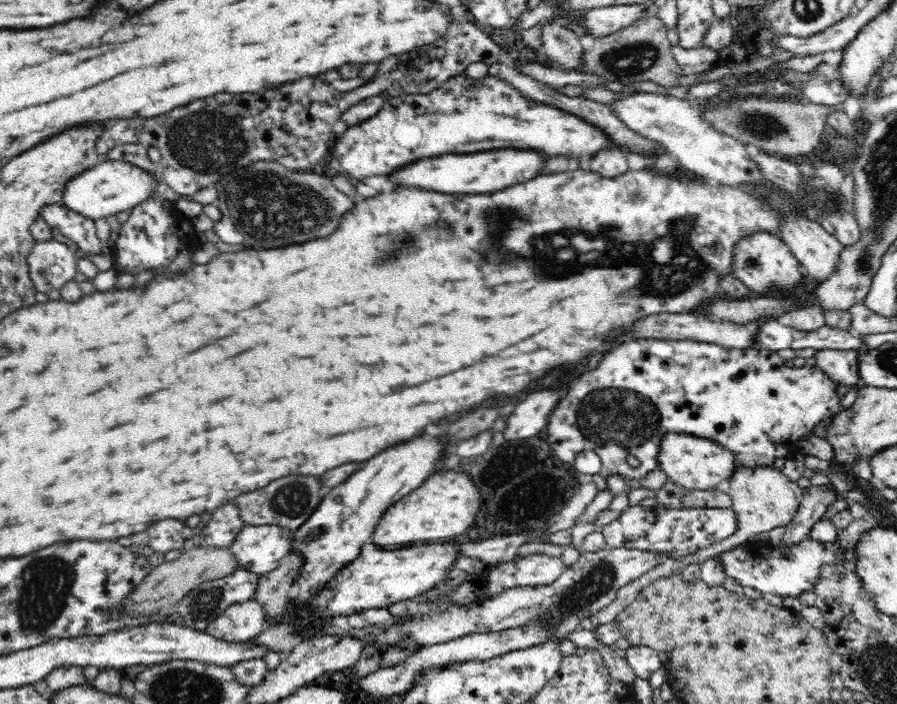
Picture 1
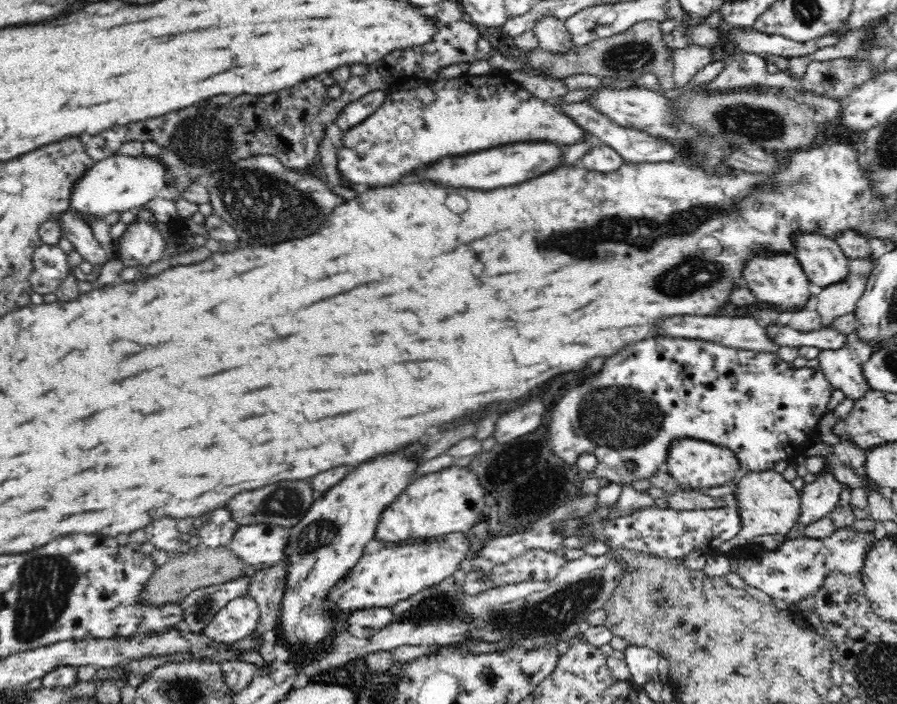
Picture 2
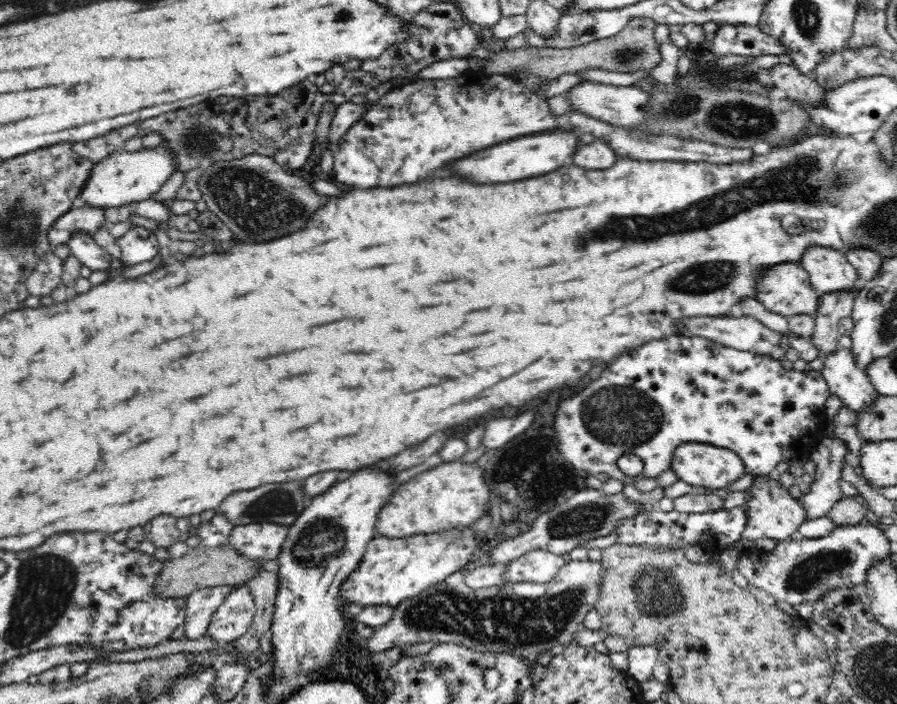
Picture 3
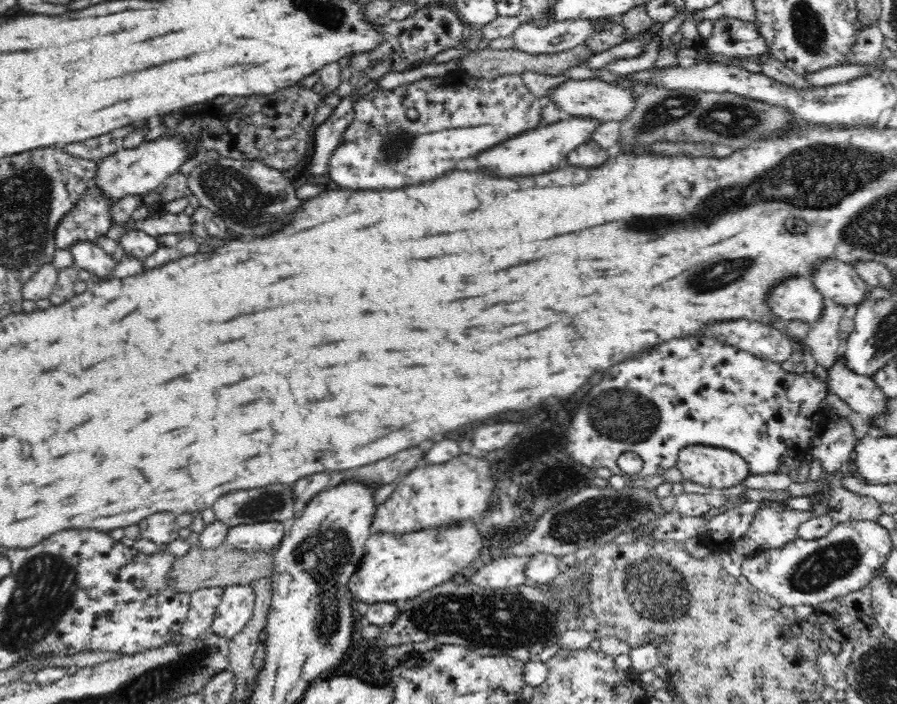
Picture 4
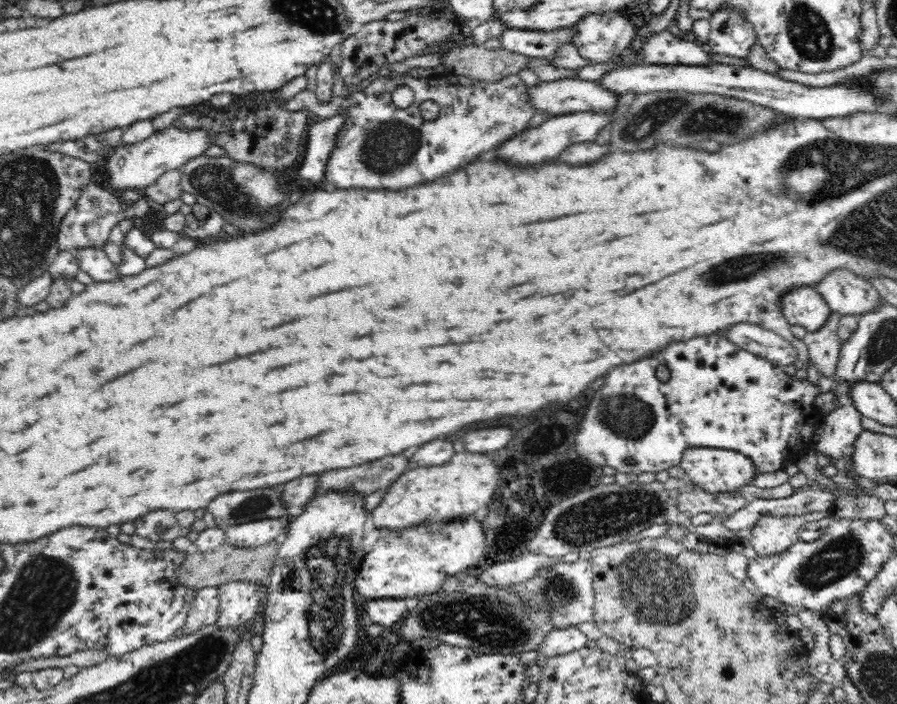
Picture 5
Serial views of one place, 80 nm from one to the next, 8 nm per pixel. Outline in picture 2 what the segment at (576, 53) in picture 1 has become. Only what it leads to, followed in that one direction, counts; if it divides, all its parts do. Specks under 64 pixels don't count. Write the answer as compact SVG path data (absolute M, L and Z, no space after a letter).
M544 14L538 19L532 31L538 37L540 47L552 52L566 52L575 47L570 41L570 34L565 28L564 21L551 14Z

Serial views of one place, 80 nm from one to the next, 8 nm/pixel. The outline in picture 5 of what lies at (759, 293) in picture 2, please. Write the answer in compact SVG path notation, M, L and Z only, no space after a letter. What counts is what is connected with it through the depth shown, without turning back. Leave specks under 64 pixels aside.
M812 287L787 292L781 298L781 307L791 325L798 325L808 333L822 329L833 312L823 296Z

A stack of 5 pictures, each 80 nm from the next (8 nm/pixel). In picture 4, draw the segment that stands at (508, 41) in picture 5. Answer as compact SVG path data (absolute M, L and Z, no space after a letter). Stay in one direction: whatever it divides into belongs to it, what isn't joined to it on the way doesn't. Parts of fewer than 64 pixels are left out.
M564 20L544 26L524 23L510 36L514 42L512 48L533 55L573 49L601 28L601 22L596 26L593 22L594 20Z

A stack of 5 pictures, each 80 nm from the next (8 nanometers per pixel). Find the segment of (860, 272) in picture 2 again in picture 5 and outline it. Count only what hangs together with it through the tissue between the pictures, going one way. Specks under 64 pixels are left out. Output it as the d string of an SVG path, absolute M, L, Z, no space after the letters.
M832 312L830 320L819 331L807 332L803 338L806 344L811 364L820 377L832 378L839 361L840 344L837 323L840 314Z

